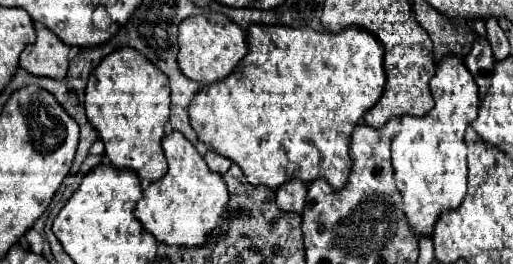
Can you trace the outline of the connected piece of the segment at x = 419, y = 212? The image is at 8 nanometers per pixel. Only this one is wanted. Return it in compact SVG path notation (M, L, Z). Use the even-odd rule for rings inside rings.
M448 55L448 59L442 59L442 63L436 69L436 75L430 79L430 91L434 97L434 109L424 115L424 117L412 117L404 115L402 117L402 129L392 141L392 167L394 167L394 181L396 187L402 195L402 205L404 205L404 215L414 231L414 235L420 237L430 237L434 231L434 223L438 221L440 213L456 209L462 199L466 197L466 143L464 135L468 125L476 119L478 115L478 87L470 75L470 71L464 67L460 59L454 55Z

